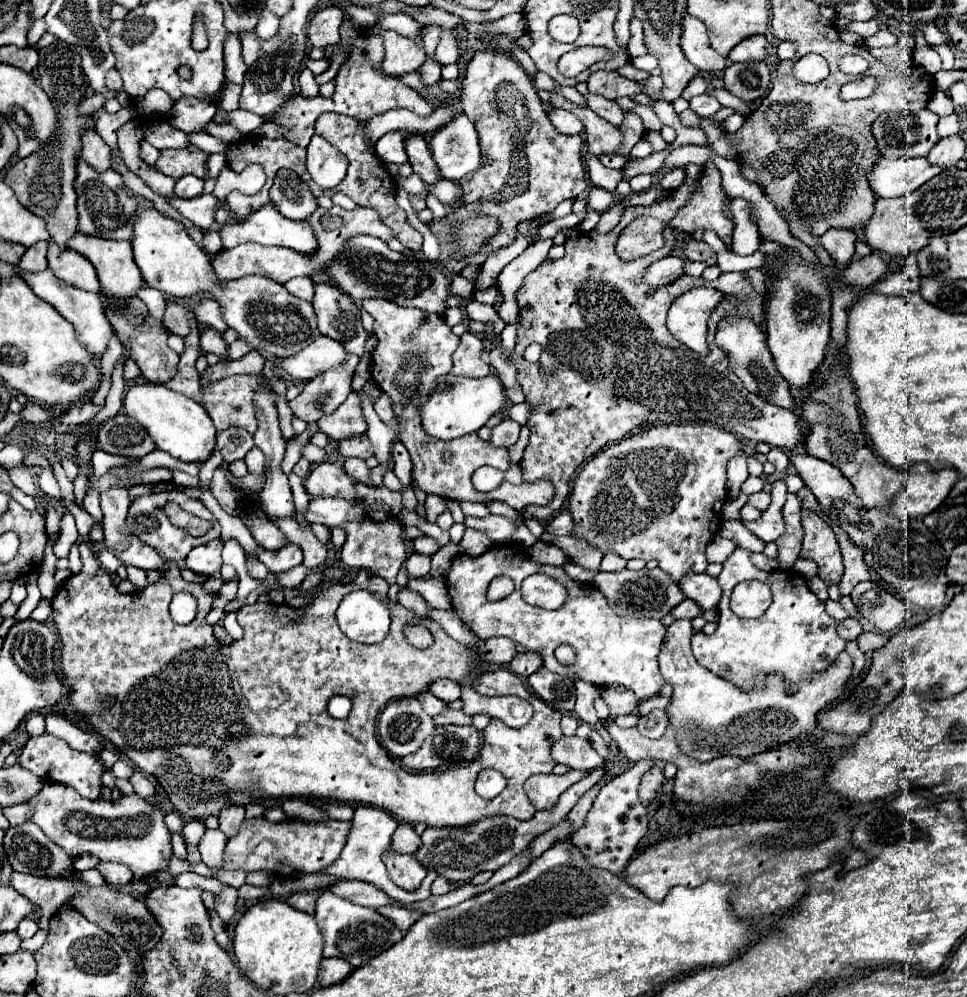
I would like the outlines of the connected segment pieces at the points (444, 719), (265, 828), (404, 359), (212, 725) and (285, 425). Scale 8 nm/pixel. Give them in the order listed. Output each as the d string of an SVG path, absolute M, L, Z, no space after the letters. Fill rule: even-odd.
M450 710L436 716L434 718L436 726L444 726L444 724L456 724L456 726L470 726L472 724L472 716L466 716L462 710Z
M266 818L244 820L238 836L228 840L224 850L224 860L228 870L244 870L256 872L266 870L276 876L294 876L320 872L334 864L344 848L344 836L348 834L348 822L328 820L328 824L320 822L302 822L302 820L282 820L280 824L268 822Z
M366 298L362 300L362 308L374 318L374 332L378 338L378 346L372 352L372 378L392 398L392 408L400 424L400 442L408 448L410 458L414 462L412 478L416 480L416 484L426 494L438 494L446 500L478 502L478 504L492 504L500 500L512 506L516 512L522 512L528 504L544 506L554 496L554 490L550 492L548 480L538 480L522 486L514 486L504 480L498 486L498 490L492 492L474 490L470 478L476 468L496 466L498 470L508 470L510 458L506 448L480 440L476 432L456 438L454 442L436 440L424 432L420 410L426 404L436 384L436 378L446 376L452 370L452 354L460 342L460 338L452 334L450 326L442 320L442 316L428 314L416 308L404 308L382 298ZM444 450L452 454L452 460L448 464L440 462Z
M82 542L78 544L78 550L80 550L80 558L82 558L82 570L78 574L72 574L64 586L58 588L56 596L54 596L54 612L52 612L52 620L58 628L58 634L60 634L60 642L62 642L62 668L64 668L64 674L68 678L68 682L72 684L72 694L70 694L70 704L88 718L88 722L102 734L106 736L112 744L116 744L142 772L150 772L158 782L160 786L164 788L164 792L168 794L174 810L182 816L182 818L188 818L188 820L206 820L208 816L220 816L222 808L224 806L248 806L252 804L254 800L258 798L272 798L272 800L278 800L278 798L304 798L304 800L334 800L334 802L344 802L344 804L364 804L364 806L374 806L374 808L380 808L380 810L386 810L388 814L392 816L398 816L398 820L406 822L406 824L426 824L428 828L462 828L462 826L472 826L476 824L478 820L482 820L484 816L514 816L518 820L530 820L536 812L536 808L532 806L532 802L528 800L528 796L524 794L524 782L534 776L534 774L552 774L552 768L556 766L556 762L552 760L550 756L550 748L556 740L562 738L562 730L560 730L560 718L562 714L554 708L550 708L546 702L534 695L530 695L527 698L534 707L534 716L532 720L524 726L524 728L508 728L500 720L491 719L490 726L482 732L484 734L484 746L482 746L482 758L476 758L472 760L468 766L464 768L452 768L452 770L444 770L444 772L428 772L428 774L414 774L414 772L408 772L404 770L402 766L394 764L394 760L388 756L388 752L378 744L376 740L376 716L378 716L378 710L382 710L382 706L386 706L392 698L402 698L402 696L418 696L422 694L436 678L450 678L458 684L466 682L466 678L472 678L476 674L476 668L480 668L480 662L476 658L476 654L466 648L464 644L458 644L456 640L452 640L434 620L420 620L418 616L412 616L412 612L408 612L406 608L402 608L400 604L392 604L390 608L390 614L392 614L392 626L390 626L390 632L388 632L388 638L382 640L380 644L358 644L358 642L352 642L348 640L338 624L336 624L336 608L340 604L340 600L352 592L352 590L358 590L358 588L370 588L370 582L372 582L372 592L380 592L384 594L386 590L386 580L372 574L370 570L360 570L360 574L348 582L348 584L336 584L336 586L330 586L328 590L322 590L316 594L314 602L304 606L304 608L288 608L284 604L272 604L272 602L256 602L252 606L244 606L242 608L242 628L244 628L244 638L238 640L238 642L232 642L232 644L220 644L216 642L214 634L212 634L212 626L206 624L204 616L210 612L210 604L212 604L212 594L204 592L200 584L192 584L192 582L184 582L182 576L180 576L180 570L178 566L170 566L166 570L166 580L162 582L156 582L156 584L148 584L142 592L132 592L132 594L122 594L114 588L114 582L112 582L112 576L100 568L98 564L98 556L94 554L92 550L92 544L90 542ZM176 592L188 592L192 594L196 600L198 600L198 610L196 610L196 618L190 622L190 624L176 624L172 618L170 618L170 612L168 612L168 604L172 600L172 596ZM404 626L426 626L432 636L434 636L434 644L428 646L428 648L414 648L408 644L406 636L404 636ZM334 694L344 694L352 700L352 712L346 720L336 720L328 714L326 706L328 706L328 700L334 696ZM482 768L494 768L498 772L502 772L508 780L508 786L504 788L504 792L492 800L484 800L480 798L476 792L474 792L474 780L478 776L478 772Z
M276 394L276 408L278 408L278 420L280 420L282 438L284 440L292 440L296 436L294 430L292 430L292 418L294 418L294 414L292 414L286 398L280 396L280 394Z

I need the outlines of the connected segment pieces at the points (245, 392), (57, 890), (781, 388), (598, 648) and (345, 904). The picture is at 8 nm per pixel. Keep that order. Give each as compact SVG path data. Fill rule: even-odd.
M230 376L214 382L212 386L204 386L204 408L210 414L216 430L226 430L230 426L238 426L256 432L258 420L254 414L254 394L258 388L268 386L268 380L260 376Z
M98 870L76 872L74 876L32 876L32 874L12 874L14 890L28 896L42 911L38 921L39 929L48 930L50 918L60 909L64 902L68 902L82 886L102 886L106 884Z
M728 314L726 318L720 320L718 330L716 330L716 344L724 350L724 354L730 360L730 370L744 382L744 386L762 396L764 400L768 400L770 404L776 404L780 408L792 408L792 396L790 396L790 386L788 382L780 376L780 372L774 366L774 358L766 346L766 336L764 330L754 324L750 318L746 316L736 316L736 314Z
M502 544L496 550L490 548L482 556L466 556L460 554L454 558L450 570L446 572L446 588L452 600L452 606L460 620L482 640L506 636L512 638L516 644L526 646L532 652L538 652L542 656L544 668L550 672L556 672L560 676L566 676L570 680L586 680L598 688L608 686L626 686L640 700L648 700L660 692L665 680L658 670L656 656L660 652L666 626L660 620L652 618L632 618L632 616L618 616L606 596L596 586L586 586L582 582L566 582L568 588L568 602L558 610L544 610L530 606L524 602L520 594L520 584L528 574L544 572L552 578L570 578L562 568L536 564L530 556L526 556L526 550L516 544ZM496 576L510 576L514 582L514 592L506 596L504 600L492 604L486 600L486 590L492 578ZM558 644L570 644L578 660L572 666L562 666L554 658L554 648Z
M322 890L318 894L314 916L324 936L324 956L344 958L346 962L352 964L352 968L366 964L370 958L382 954L384 950L388 950L390 946L404 938L404 932L392 920L382 916L378 910L356 906L346 898L332 894L330 890Z

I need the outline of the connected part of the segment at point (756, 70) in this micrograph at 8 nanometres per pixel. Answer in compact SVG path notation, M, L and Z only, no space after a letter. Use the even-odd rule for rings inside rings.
M766 62L732 64L724 72L726 90L746 102L754 102L766 96L768 84L770 84L770 70Z

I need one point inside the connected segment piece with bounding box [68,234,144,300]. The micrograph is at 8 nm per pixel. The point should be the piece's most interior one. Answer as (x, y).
(120, 278)

